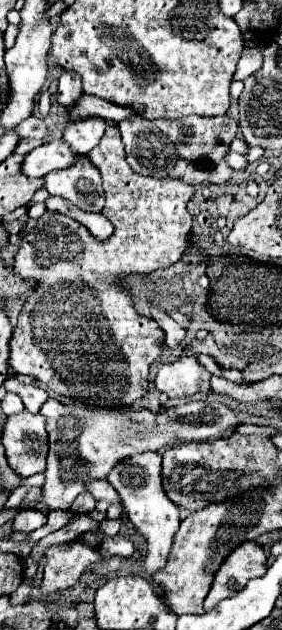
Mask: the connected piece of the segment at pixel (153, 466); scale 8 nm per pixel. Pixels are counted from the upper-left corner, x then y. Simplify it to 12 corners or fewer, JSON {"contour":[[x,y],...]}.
{"contour":[[132,455],[108,481],[146,537],[146,571],[168,557],[180,509],[164,495],[162,457]]}

